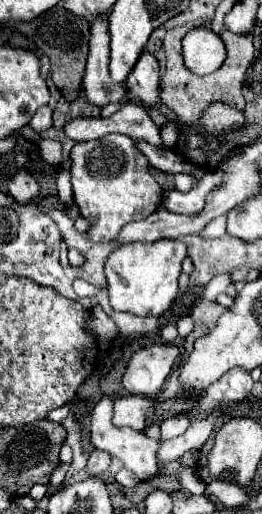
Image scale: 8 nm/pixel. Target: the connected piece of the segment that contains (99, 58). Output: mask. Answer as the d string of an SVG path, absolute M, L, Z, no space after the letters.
M99 16L91 28L89 60L83 76L83 90L85 90L87 102L99 108L111 102L123 102L123 96L125 96L125 82L117 84L109 76L107 16Z

